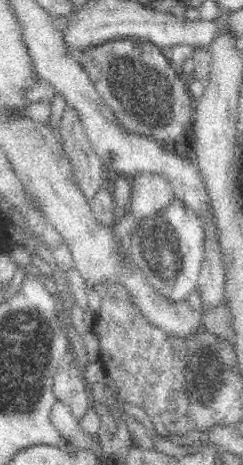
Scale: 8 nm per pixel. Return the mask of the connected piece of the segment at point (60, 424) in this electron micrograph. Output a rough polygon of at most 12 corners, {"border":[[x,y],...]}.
{"border":[[56,401],[50,421],[57,433],[79,449],[96,448],[97,438],[79,431],[69,407]]}

